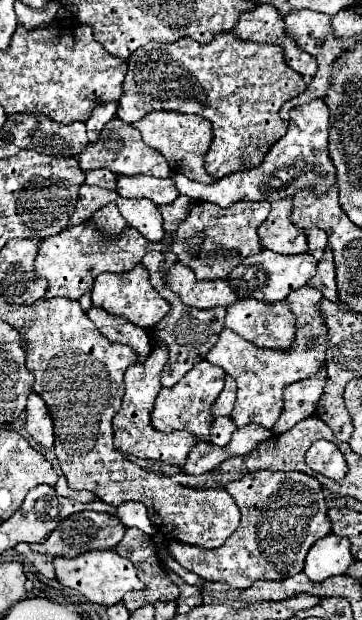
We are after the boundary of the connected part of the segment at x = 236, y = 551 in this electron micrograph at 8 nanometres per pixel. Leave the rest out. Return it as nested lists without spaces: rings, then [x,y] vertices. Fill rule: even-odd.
[[[257,471],[247,473],[243,479],[233,481],[225,487],[229,493],[233,493],[233,499],[237,507],[241,509],[241,523],[233,531],[233,535],[227,539],[227,543],[215,551],[205,551],[199,547],[191,547],[179,541],[171,541],[169,549],[173,557],[189,571],[199,575],[207,581],[221,581],[237,589],[247,589],[255,581],[283,581],[291,575],[297,575],[303,571],[303,561],[311,545],[331,533],[331,521],[327,517],[327,505],[321,483],[305,473],[273,473],[273,471]]]

